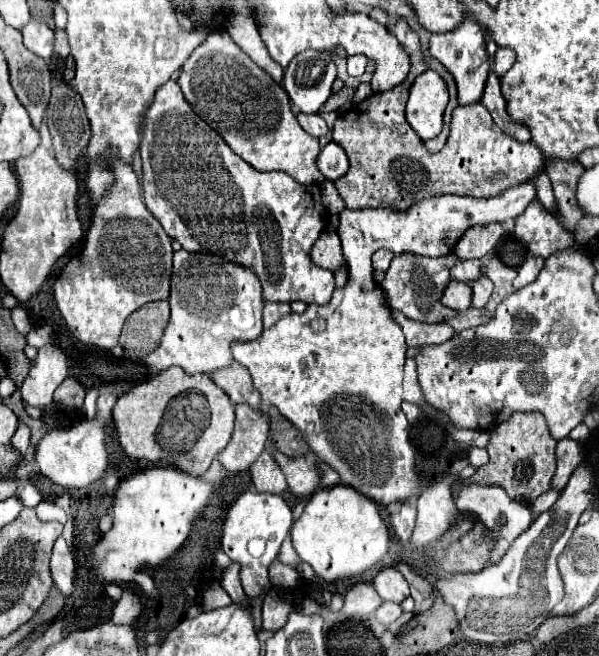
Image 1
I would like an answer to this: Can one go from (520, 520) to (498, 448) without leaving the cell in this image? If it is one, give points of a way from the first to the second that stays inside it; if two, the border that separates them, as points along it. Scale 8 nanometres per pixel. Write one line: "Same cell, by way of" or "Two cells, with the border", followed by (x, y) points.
Two cells, with the border (460, 485), (499, 486), (504, 489), (504, 492), (507, 492), (507, 495), (513, 501), (529, 505)

